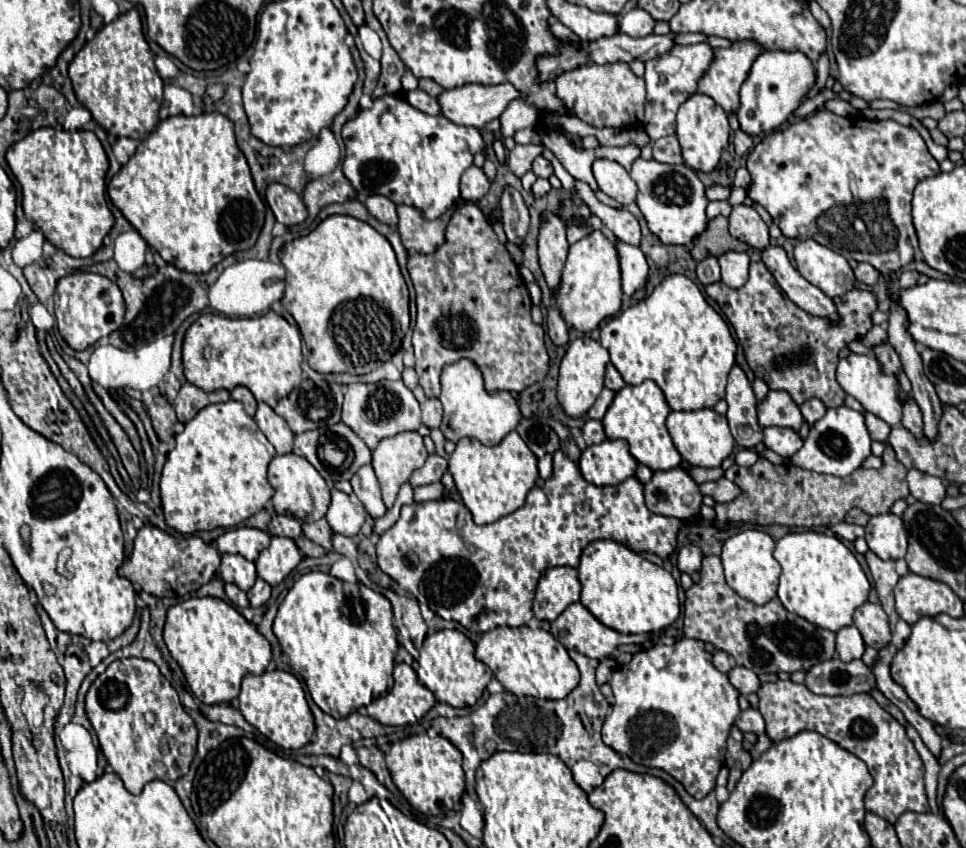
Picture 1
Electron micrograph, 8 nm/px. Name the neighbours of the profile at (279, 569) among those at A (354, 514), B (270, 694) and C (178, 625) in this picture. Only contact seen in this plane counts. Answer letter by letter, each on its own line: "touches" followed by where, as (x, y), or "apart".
A: apart
B: apart
C: apart

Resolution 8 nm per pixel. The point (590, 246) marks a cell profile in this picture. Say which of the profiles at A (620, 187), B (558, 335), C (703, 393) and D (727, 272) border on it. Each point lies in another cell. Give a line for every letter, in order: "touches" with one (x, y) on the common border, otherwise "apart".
A: apart
B: touches (561, 316)
C: touches (609, 317)
D: apart

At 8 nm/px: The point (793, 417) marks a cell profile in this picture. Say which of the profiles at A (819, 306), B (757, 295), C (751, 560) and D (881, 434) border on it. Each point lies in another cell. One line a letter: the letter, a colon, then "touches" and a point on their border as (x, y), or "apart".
A: apart
B: touches (787, 396)
C: apart
D: apart

